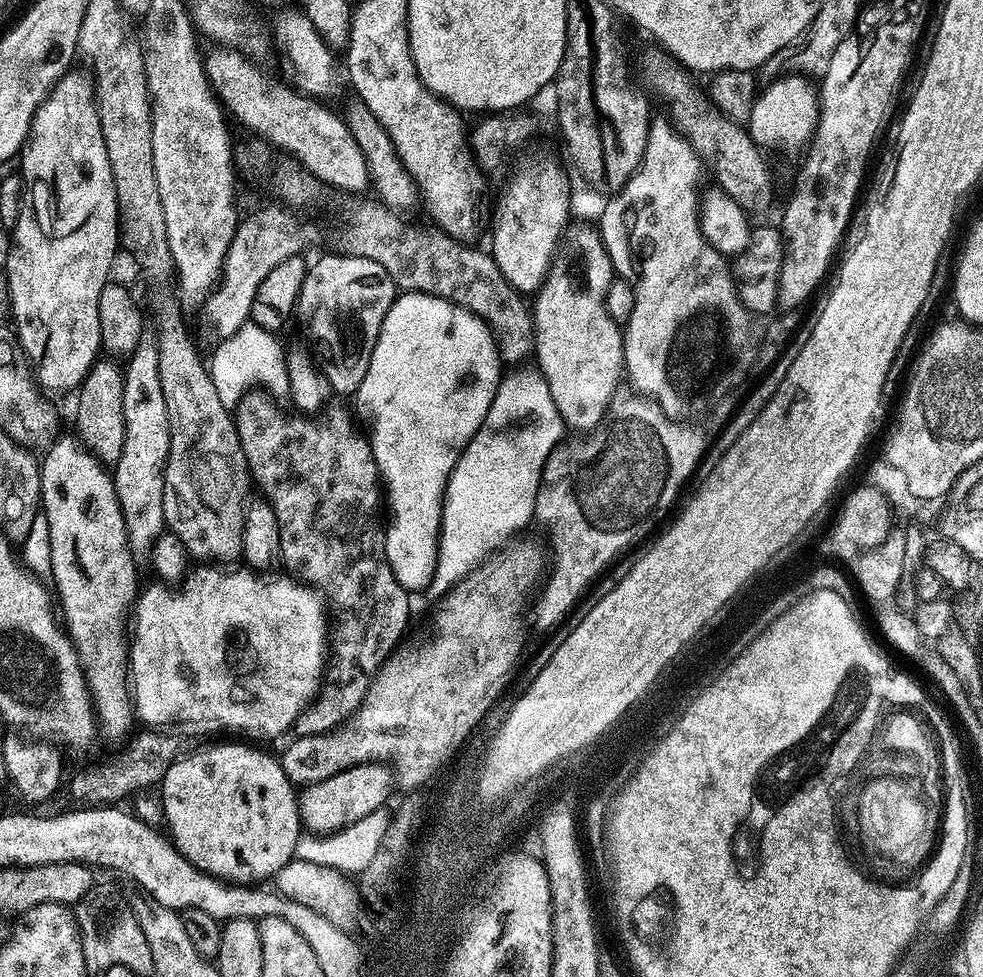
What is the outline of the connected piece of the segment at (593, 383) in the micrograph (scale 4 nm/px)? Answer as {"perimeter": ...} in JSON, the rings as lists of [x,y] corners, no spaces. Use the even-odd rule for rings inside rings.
{"perimeter":[[[595,227],[574,228],[567,233],[544,285],[534,298],[534,360],[540,363],[538,371],[544,377],[546,386],[550,386],[550,398],[554,398],[554,406],[558,406],[558,414],[564,419],[565,425],[571,431],[573,428],[576,432],[588,434],[605,423],[608,405],[617,395],[616,387],[619,386],[620,380],[622,384],[622,377],[625,375],[624,334],[621,325],[612,320],[604,309],[606,290],[614,278],[614,273],[599,231]]]}

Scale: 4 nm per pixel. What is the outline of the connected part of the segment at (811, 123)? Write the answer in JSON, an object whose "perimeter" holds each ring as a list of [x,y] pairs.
{"perimeter":[[[803,74],[780,76],[773,84],[763,85],[762,91],[753,102],[753,110],[746,125],[746,131],[752,141],[761,149],[773,148],[776,152],[796,152],[805,147],[816,132],[816,124],[820,121],[820,93],[817,85]]]}

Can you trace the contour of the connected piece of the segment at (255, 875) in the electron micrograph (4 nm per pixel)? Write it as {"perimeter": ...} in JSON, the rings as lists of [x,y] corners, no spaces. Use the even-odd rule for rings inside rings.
{"perimeter":[[[248,742],[236,743],[240,744],[216,744],[213,748],[204,748],[201,752],[192,752],[189,756],[182,757],[183,755],[181,755],[179,758],[173,759],[172,763],[168,765],[164,779],[158,785],[158,796],[162,801],[163,819],[165,821],[168,819],[168,828],[172,831],[172,836],[170,835],[171,843],[177,851],[189,860],[191,864],[195,865],[196,868],[209,872],[210,875],[217,879],[246,886],[251,882],[262,882],[258,880],[271,881],[276,872],[282,870],[282,866],[286,866],[294,859],[296,856],[296,844],[302,835],[302,823],[297,789],[290,782],[290,778],[286,778],[279,759],[275,755],[271,756],[270,753],[263,752],[260,749],[263,747],[253,746]]]}

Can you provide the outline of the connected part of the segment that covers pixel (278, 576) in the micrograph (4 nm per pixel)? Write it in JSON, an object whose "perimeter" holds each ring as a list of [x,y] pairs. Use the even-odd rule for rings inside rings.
{"perimeter":[[[204,562],[193,567],[179,581],[178,586],[169,586],[164,582],[155,582],[141,591],[134,601],[130,612],[130,643],[127,645],[127,679],[130,681],[130,697],[134,716],[145,729],[165,730],[177,728],[188,736],[204,736],[207,732],[237,732],[237,737],[252,742],[276,740],[283,732],[288,732],[299,721],[300,716],[321,694],[326,680],[326,660],[324,655],[330,652],[330,612],[324,609],[326,600],[315,587],[309,586],[283,571],[257,570],[251,566],[239,566],[227,572],[227,567],[213,566]]]}

